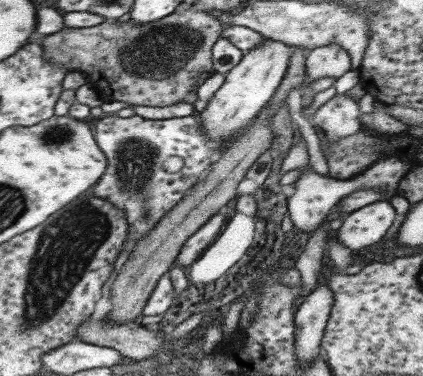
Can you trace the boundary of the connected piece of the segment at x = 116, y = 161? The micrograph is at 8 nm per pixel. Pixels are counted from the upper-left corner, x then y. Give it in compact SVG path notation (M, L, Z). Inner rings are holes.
M114 114L101 116L94 124L94 142L106 156L106 172L88 192L96 198L106 198L112 206L126 214L128 237L124 241L122 254L130 249L146 232L164 217L190 190L197 179L214 161L215 148L203 133L198 115L163 120L144 119L138 115L120 118ZM168 156L178 156L183 166L177 172L166 172L162 162Z

